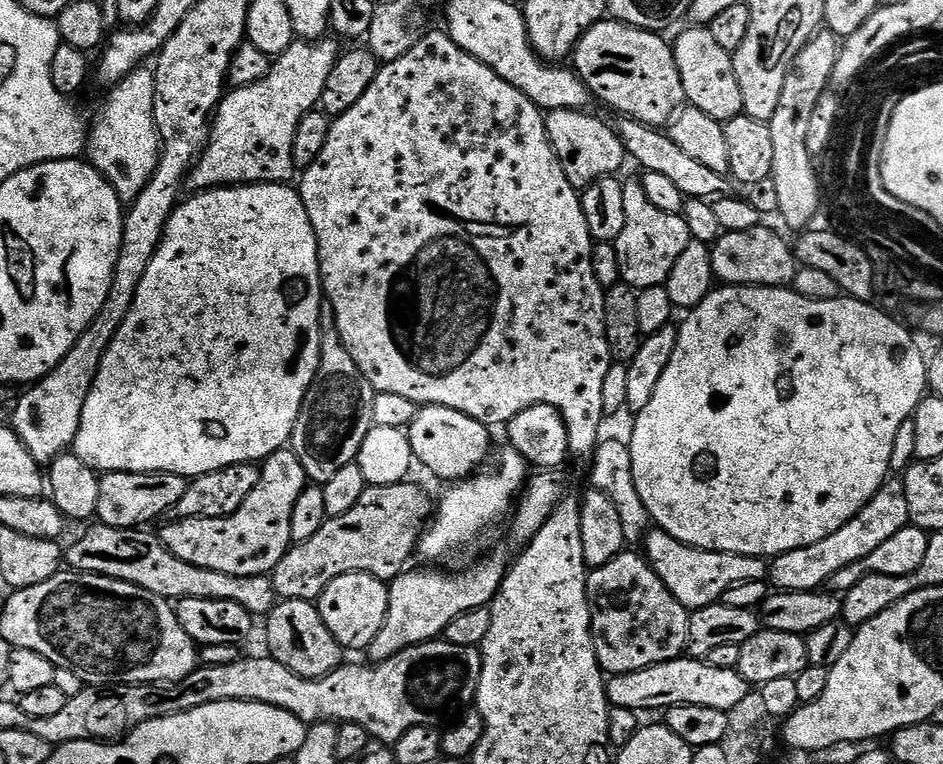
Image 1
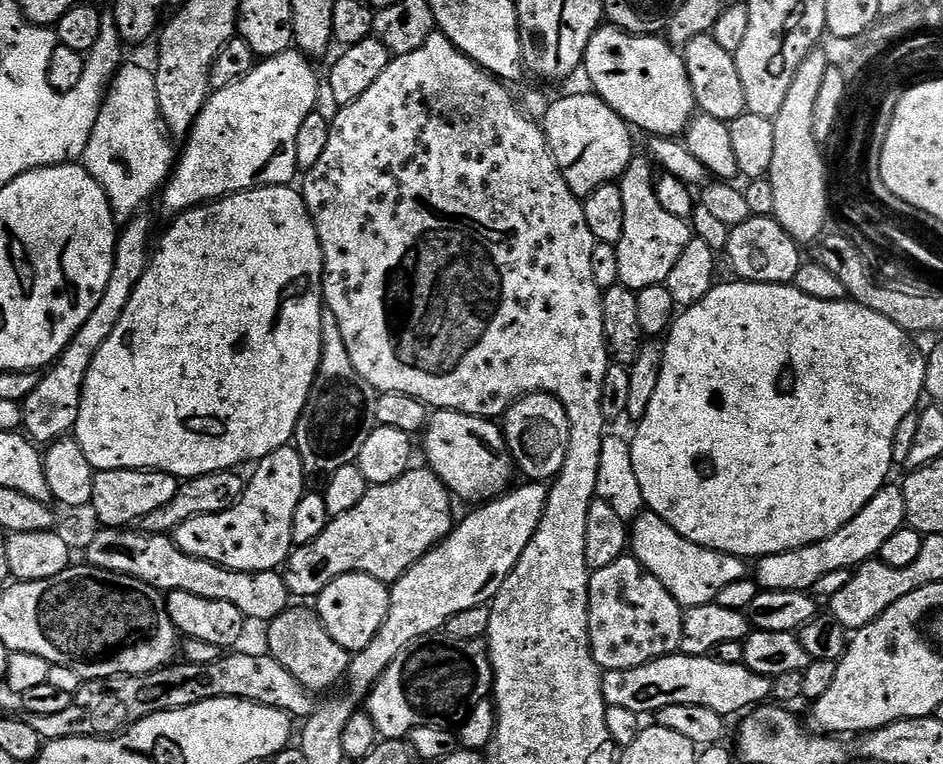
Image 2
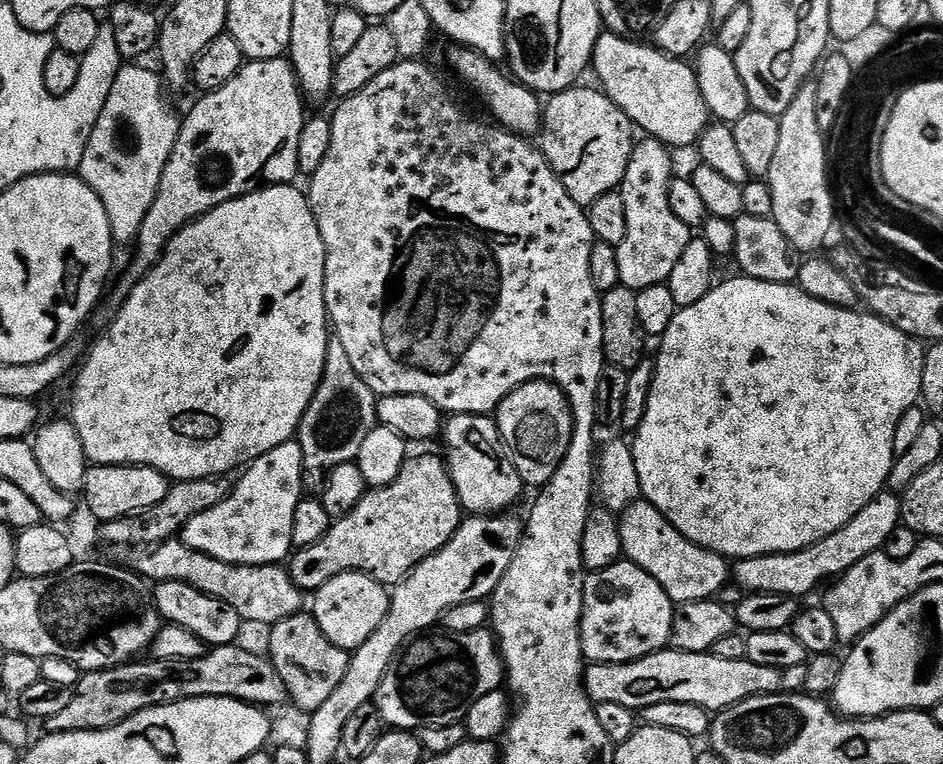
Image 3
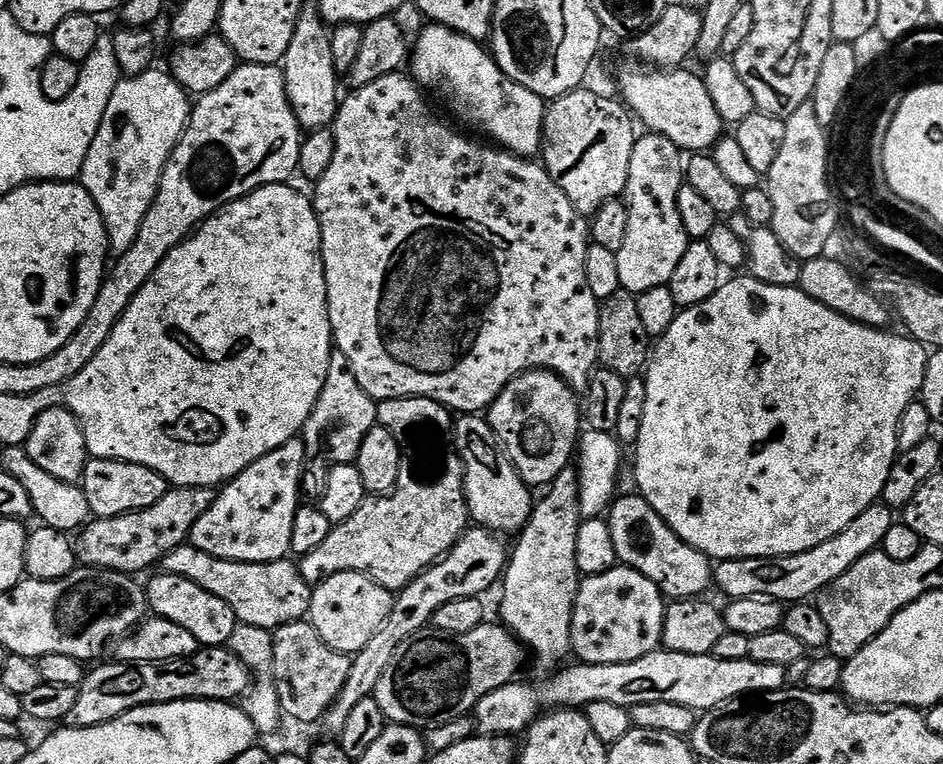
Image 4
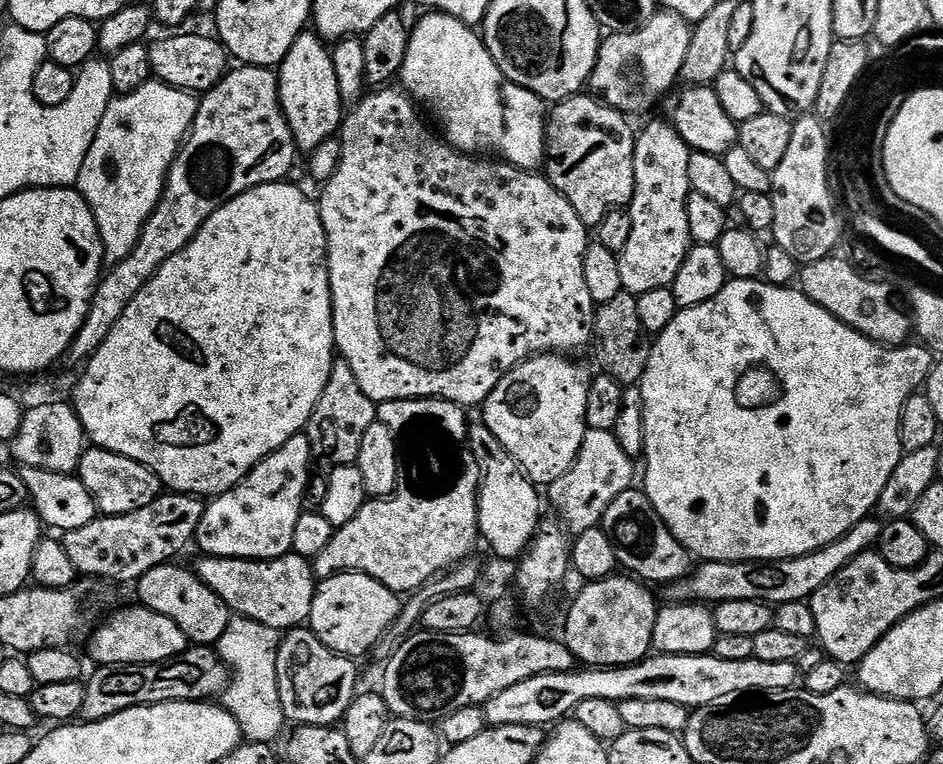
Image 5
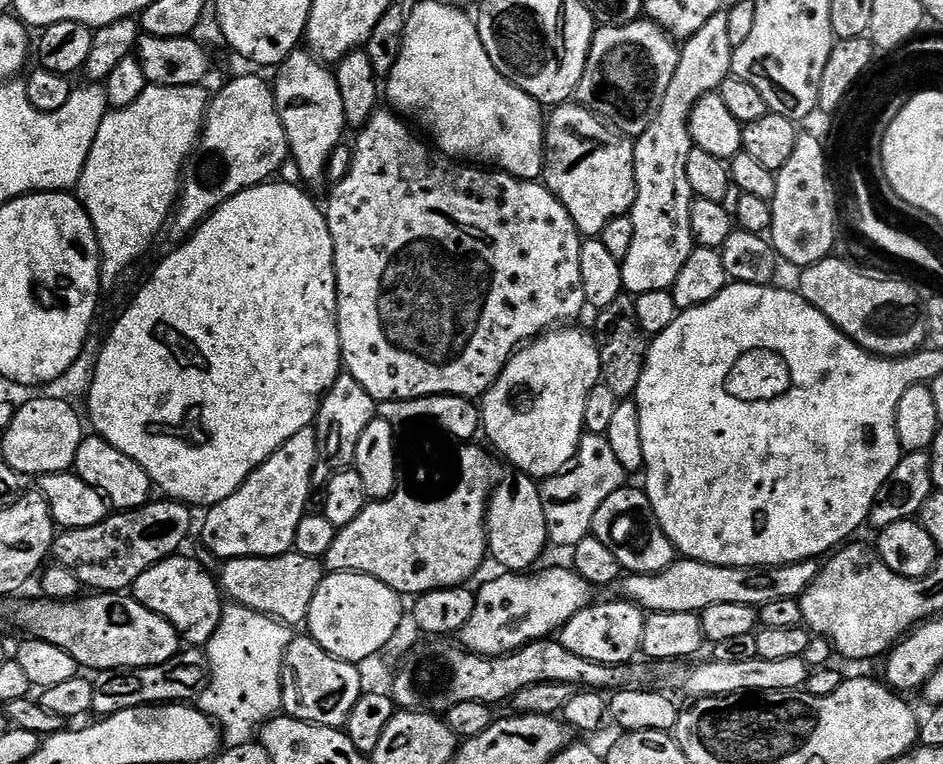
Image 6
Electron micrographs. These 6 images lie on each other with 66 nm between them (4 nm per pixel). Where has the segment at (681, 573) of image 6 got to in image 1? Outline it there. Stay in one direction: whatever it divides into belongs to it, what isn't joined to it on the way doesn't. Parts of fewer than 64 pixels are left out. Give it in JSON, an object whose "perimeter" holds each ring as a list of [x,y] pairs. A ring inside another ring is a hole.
{"perimeter":[[[892,478],[881,488],[880,493],[842,530],[834,530],[830,538],[822,538],[822,542],[814,542],[814,546],[802,546],[798,550],[783,552],[770,564],[770,580],[781,592],[815,592],[823,589],[831,581],[838,570],[858,562],[870,555],[877,546],[882,546],[898,530],[909,527],[910,505],[906,503],[906,490],[899,479]]]}

